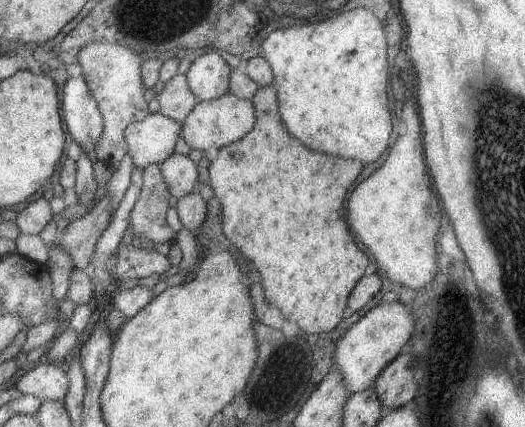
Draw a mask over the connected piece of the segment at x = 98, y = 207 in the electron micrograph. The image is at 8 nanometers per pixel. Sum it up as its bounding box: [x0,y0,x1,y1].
[53,194,112,274]

